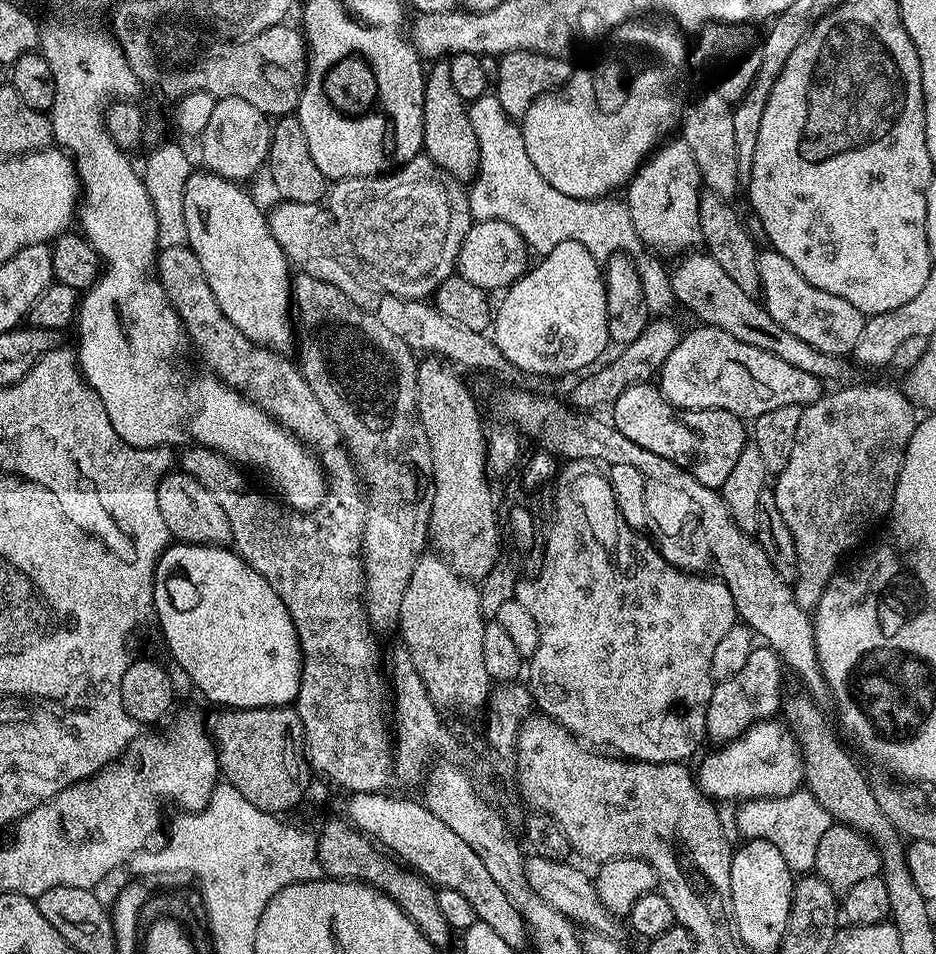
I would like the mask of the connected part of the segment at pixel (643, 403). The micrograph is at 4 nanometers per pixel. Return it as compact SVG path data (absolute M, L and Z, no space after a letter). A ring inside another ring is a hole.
M652 382L622 390L622 394L618 394L618 398L611 406L610 422L622 436L642 446L642 450L650 450L674 462L681 470L698 478L702 486L717 490L723 489L726 477L730 474L730 470L734 470L734 462L738 462L738 454L742 454L746 443L746 424L741 417L717 408L693 408L691 410L673 408L667 400L661 397L659 387Z

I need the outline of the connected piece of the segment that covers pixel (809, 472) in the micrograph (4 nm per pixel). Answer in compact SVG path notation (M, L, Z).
M855 384L837 387L840 388L837 392L829 391L801 411L790 462L786 462L786 470L775 477L776 505L782 518L786 518L786 526L790 526L794 550L798 550L796 578L791 589L798 606L807 613L816 609L830 578L837 575L840 559L851 548L858 547L860 539L891 513L906 446L918 423L917 409L899 387Z

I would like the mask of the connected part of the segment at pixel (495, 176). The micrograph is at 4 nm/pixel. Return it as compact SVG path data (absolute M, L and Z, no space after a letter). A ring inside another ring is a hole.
M496 95L479 96L467 105L467 110L480 151L476 178L471 181L467 193L468 210L473 221L510 222L514 230L524 235L529 249L536 254L546 254L554 250L558 242L573 240L582 242L582 246L586 246L586 250L590 250L590 254L601 262L606 262L617 254L630 256L636 261L649 313L664 314L668 307L673 307L669 269L666 266L664 268L659 255L649 254L645 245L641 244L630 218L630 210L623 199L581 198L562 194L562 190L554 190L554 186L550 186L550 182L546 182L546 178L542 178L542 174L538 174L530 162L521 127L505 116Z

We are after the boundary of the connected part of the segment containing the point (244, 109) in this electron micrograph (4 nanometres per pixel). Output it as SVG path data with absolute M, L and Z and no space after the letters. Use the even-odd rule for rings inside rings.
M233 96L217 99L214 114L210 114L210 122L206 122L206 130L198 138L203 167L217 176L237 182L245 182L259 168L261 171L265 167L271 141L272 124L269 117L250 106L250 102L242 102L242 98Z

